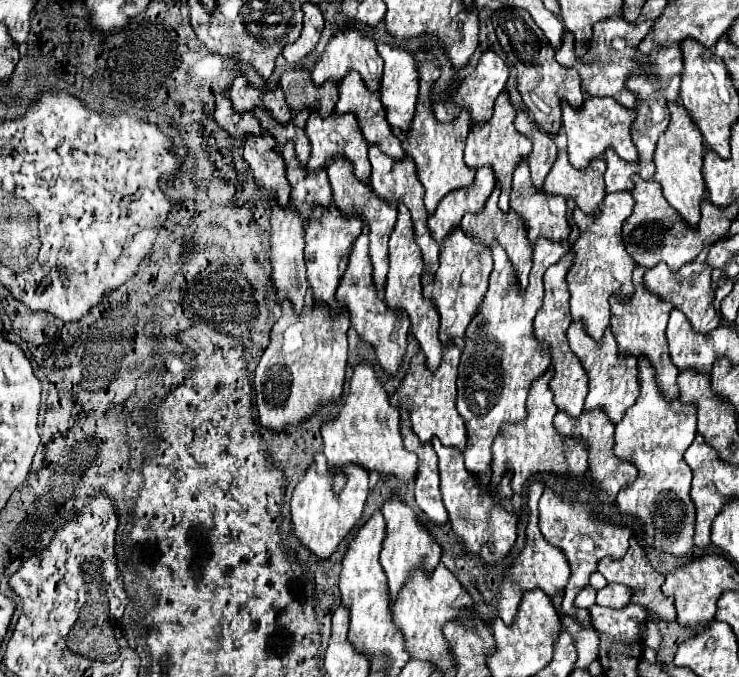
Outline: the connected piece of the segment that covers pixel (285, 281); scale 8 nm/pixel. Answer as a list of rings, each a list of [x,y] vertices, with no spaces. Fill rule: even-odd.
[[[271,205],[271,281],[277,289],[277,305],[283,305],[283,301],[289,301],[293,311],[301,315],[305,307],[305,295],[307,295],[307,279],[305,279],[305,261],[303,261],[303,249],[305,249],[305,229],[301,225],[301,219],[297,213],[293,213],[293,207],[289,207],[289,213],[285,209],[277,209],[277,205]]]

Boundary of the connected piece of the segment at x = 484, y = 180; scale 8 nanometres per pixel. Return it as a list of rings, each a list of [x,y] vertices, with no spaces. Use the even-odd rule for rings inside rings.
[[[479,169],[475,175],[473,189],[461,189],[441,199],[437,213],[429,217],[431,237],[443,247],[447,235],[459,227],[465,213],[481,213],[485,209],[485,203],[491,197],[493,189],[493,173],[489,173],[489,169]]]

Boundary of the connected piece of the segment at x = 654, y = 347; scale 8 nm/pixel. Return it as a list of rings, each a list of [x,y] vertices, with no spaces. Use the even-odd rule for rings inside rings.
[[[635,267],[635,271],[633,271],[635,297],[631,297],[629,303],[617,301],[617,297],[613,297],[613,301],[611,301],[611,313],[613,313],[613,317],[611,317],[611,333],[617,339],[621,355],[633,355],[633,357],[645,355],[647,357],[647,361],[655,369],[655,383],[657,383],[659,391],[663,393],[663,397],[673,401],[673,397],[677,397],[677,383],[675,383],[675,379],[677,379],[679,371],[669,361],[667,339],[665,339],[665,327],[667,327],[669,311],[673,309],[673,305],[653,297],[645,289],[645,285],[643,285],[643,273],[645,271],[647,271],[645,267]]]

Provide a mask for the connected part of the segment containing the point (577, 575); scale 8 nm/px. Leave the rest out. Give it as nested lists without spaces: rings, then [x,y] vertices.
[[[545,489],[545,493],[539,499],[539,529],[545,537],[545,541],[549,541],[551,545],[555,545],[563,551],[563,555],[567,557],[569,567],[571,567],[571,579],[569,579],[569,585],[565,587],[565,597],[561,603],[563,617],[573,617],[583,629],[593,629],[591,615],[585,609],[575,607],[573,601],[575,601],[577,593],[587,587],[589,575],[597,571],[597,563],[603,557],[623,557],[627,553],[631,529],[597,521],[595,515],[591,513],[589,505],[581,503],[579,499],[561,497],[553,489]]]

